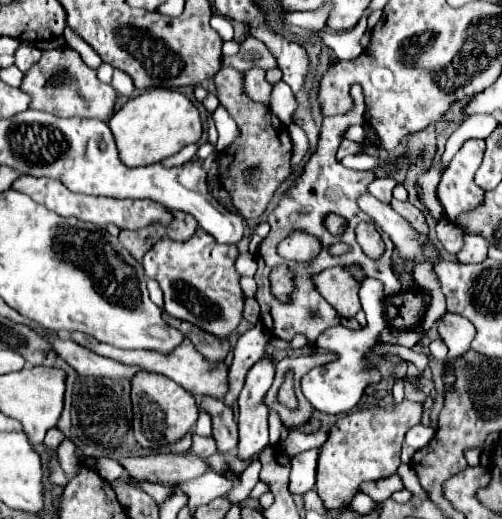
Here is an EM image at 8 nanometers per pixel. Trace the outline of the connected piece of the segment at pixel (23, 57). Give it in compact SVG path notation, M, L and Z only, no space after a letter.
M22 44L18 50L16 50L16 66L22 70L22 72L28 72L28 68L32 68L38 60L40 60L42 52L36 48L36 46L30 46L30 44Z

